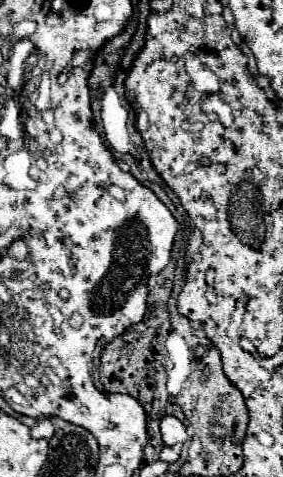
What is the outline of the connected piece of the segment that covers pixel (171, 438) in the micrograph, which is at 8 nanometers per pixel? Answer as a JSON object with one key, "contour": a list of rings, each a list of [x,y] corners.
{"contour":[[[165,415],[165,417],[161,419],[161,435],[163,435],[163,443],[165,443],[167,447],[181,445],[181,443],[185,443],[185,441],[189,439],[185,425],[183,425],[179,419],[169,417],[169,415]]]}

